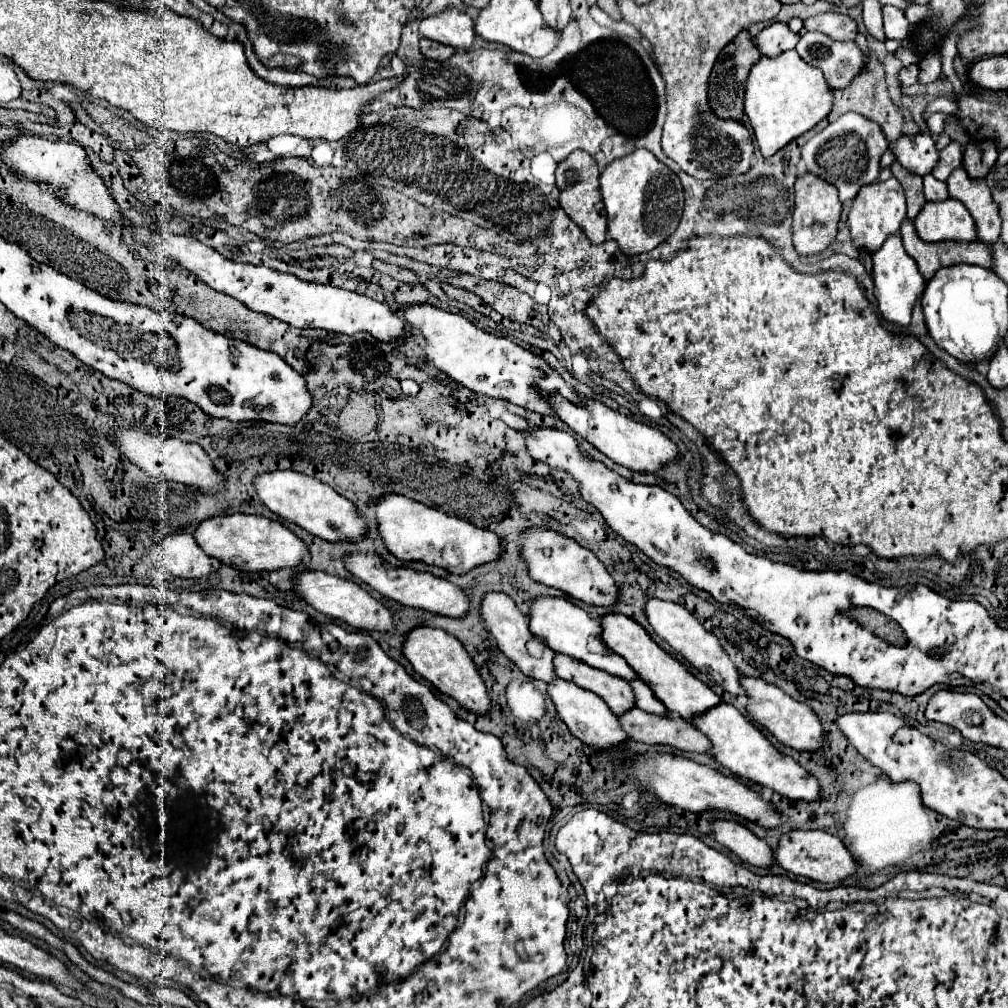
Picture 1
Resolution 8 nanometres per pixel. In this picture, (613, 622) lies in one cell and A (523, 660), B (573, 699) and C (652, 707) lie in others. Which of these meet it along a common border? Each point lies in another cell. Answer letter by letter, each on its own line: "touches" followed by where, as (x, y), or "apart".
A: apart
B: apart
C: touches (654, 694)

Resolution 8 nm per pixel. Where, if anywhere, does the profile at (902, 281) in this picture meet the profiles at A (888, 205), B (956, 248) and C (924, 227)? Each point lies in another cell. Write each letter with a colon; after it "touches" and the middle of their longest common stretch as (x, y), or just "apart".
A: touches (883, 242)
B: touches (911, 257)
C: apart

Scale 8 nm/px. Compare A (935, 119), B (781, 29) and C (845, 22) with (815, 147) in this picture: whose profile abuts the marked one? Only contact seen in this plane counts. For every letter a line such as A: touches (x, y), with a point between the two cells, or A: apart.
A: apart
B: apart
C: apart

